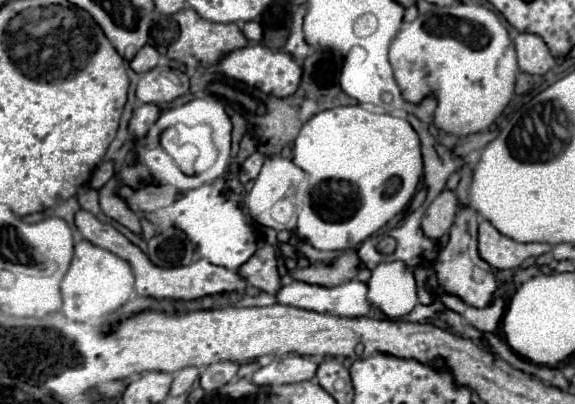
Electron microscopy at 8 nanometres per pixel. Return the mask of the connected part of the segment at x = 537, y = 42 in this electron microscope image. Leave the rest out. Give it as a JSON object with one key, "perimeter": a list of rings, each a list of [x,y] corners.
{"perimeter":[[[519,34],[515,38],[519,70],[527,74],[545,74],[555,66],[555,58],[551,56],[547,44],[537,34]]]}

